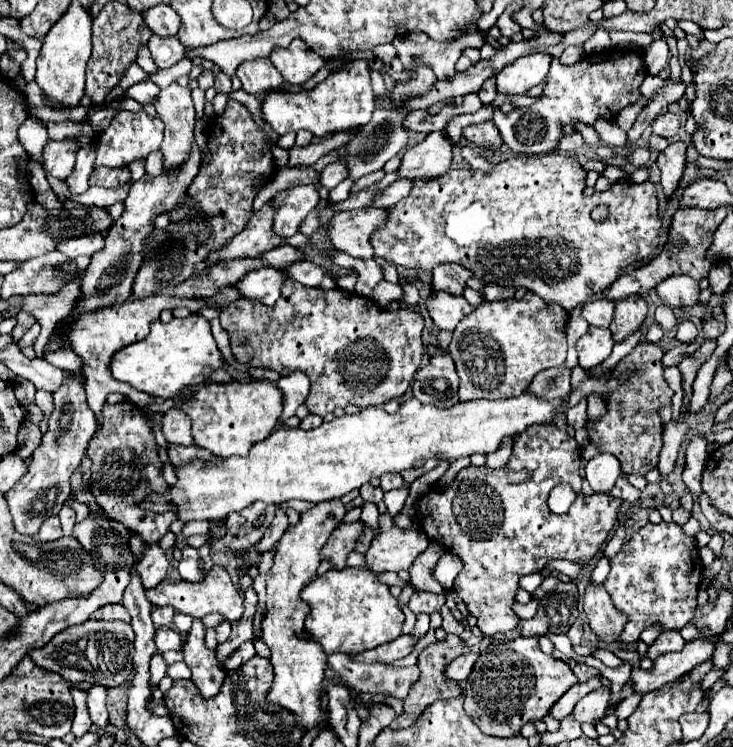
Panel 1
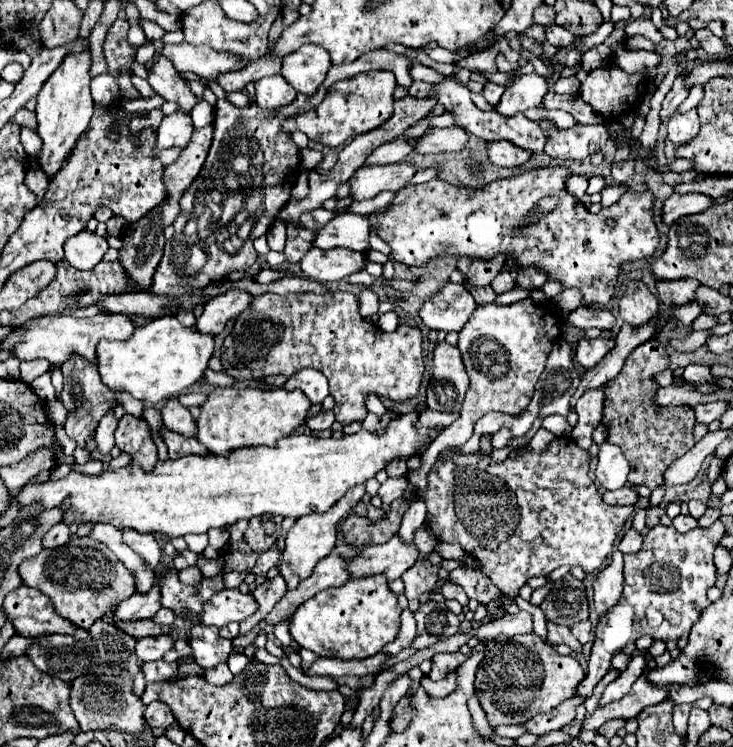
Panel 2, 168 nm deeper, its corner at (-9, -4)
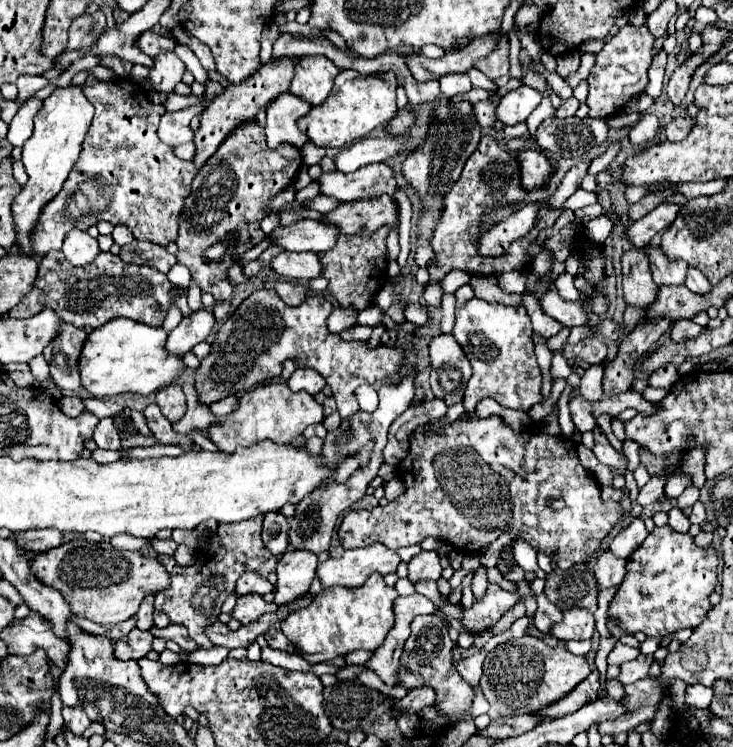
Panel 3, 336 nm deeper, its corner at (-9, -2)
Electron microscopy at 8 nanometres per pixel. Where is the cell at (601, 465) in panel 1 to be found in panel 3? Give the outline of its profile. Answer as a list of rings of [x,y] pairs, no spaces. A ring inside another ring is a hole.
[[[599,426],[593,428],[593,436],[595,436],[595,446],[593,446],[593,454],[597,456],[597,460],[601,464],[607,464],[611,470],[619,470],[625,472],[625,458],[609,444],[607,436],[603,434],[603,430]]]

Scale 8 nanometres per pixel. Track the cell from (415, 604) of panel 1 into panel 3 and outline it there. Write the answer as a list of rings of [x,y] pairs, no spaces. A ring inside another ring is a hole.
[[[433,614],[417,616],[411,624],[411,636],[405,642],[405,650],[401,654],[401,682],[405,688],[415,690],[421,686],[429,686],[437,694],[437,708],[441,714],[453,718],[453,722],[469,722],[471,716],[471,702],[473,702],[473,690],[469,684],[463,682],[463,678],[453,668],[453,656],[451,650],[455,648],[453,640],[447,634],[445,622]]]

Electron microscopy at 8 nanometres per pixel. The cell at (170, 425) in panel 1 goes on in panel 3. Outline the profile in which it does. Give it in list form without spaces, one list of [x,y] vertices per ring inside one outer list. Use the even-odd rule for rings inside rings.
[[[179,384],[165,386],[165,390],[159,390],[155,404],[161,408],[163,416],[169,418],[169,422],[179,422],[183,418],[183,414],[187,412],[185,394],[183,394]]]

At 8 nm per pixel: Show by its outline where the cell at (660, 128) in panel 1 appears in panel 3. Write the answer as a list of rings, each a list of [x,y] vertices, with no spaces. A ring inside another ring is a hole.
[[[681,112],[677,118],[673,118],[665,128],[665,138],[669,142],[681,142],[687,134],[689,134],[689,128],[693,126],[693,120],[687,116],[687,112]]]

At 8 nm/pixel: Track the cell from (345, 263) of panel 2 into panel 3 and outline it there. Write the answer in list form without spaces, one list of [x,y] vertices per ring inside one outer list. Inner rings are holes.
[[[281,252],[271,260],[271,270],[285,278],[311,280],[321,276],[319,256],[315,252]]]

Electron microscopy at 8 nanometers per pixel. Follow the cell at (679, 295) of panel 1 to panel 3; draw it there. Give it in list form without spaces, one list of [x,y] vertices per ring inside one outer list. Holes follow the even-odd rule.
[[[661,246],[649,248],[649,262],[651,262],[653,280],[657,282],[657,286],[685,282],[687,262],[673,262],[671,258],[665,258],[665,252],[661,250]]]

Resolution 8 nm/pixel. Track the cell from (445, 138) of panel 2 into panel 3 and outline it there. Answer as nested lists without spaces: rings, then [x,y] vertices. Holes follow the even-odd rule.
[[[361,138],[359,142],[343,148],[335,158],[335,168],[343,174],[355,172],[361,166],[383,162],[389,156],[403,152],[403,138],[389,138],[389,140],[375,140],[375,138]]]

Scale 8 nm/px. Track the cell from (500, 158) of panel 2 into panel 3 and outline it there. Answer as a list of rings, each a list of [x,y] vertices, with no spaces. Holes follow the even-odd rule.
[[[523,150],[519,152],[519,162],[521,162],[521,182],[527,190],[541,190],[547,186],[553,166],[549,164],[547,156],[539,150]]]

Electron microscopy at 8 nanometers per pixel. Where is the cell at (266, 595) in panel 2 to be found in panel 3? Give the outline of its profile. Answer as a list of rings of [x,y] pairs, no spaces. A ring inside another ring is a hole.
[[[289,550],[277,564],[277,592],[275,604],[289,604],[309,592],[315,578],[317,556],[307,550]]]

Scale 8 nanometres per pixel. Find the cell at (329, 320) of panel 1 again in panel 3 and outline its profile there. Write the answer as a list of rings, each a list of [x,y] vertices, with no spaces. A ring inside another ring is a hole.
[[[257,290],[247,296],[237,310],[221,324],[211,344],[211,352],[195,370],[195,390],[199,402],[211,406],[237,392],[247,392],[265,380],[277,378],[287,358],[295,360],[299,368],[309,366],[317,370],[333,390],[337,410],[343,418],[353,416],[359,406],[355,388],[361,384],[379,384],[397,378],[403,354],[397,348],[379,346],[367,350],[365,342],[345,342],[339,334],[327,330],[327,316],[331,304],[319,296],[307,296],[301,306],[285,306],[275,290]]]

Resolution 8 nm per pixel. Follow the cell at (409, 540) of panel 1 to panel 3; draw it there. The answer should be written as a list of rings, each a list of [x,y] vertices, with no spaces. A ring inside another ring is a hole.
[[[371,544],[365,548],[345,550],[341,558],[329,558],[317,566],[317,578],[321,582],[321,588],[331,586],[345,586],[345,588],[357,588],[361,586],[373,572],[379,572],[381,576],[395,572],[401,558],[395,550],[389,550],[383,544]]]

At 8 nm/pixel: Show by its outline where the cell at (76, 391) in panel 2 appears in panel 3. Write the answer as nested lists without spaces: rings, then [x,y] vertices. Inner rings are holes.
[[[61,322],[59,338],[53,338],[53,342],[43,350],[43,358],[51,368],[51,378],[63,392],[75,392],[81,388],[77,360],[85,340],[87,340],[85,330]]]

